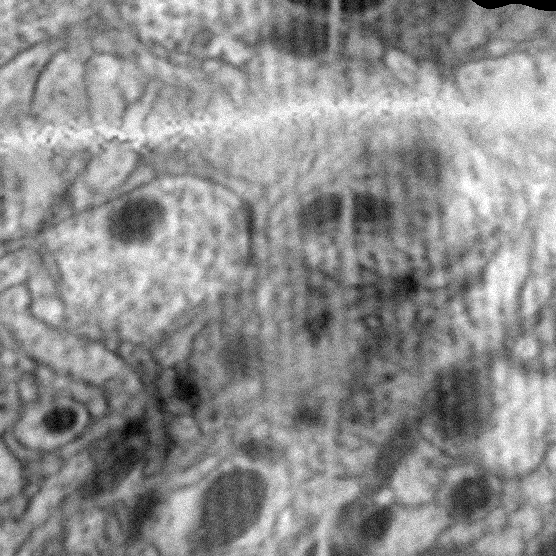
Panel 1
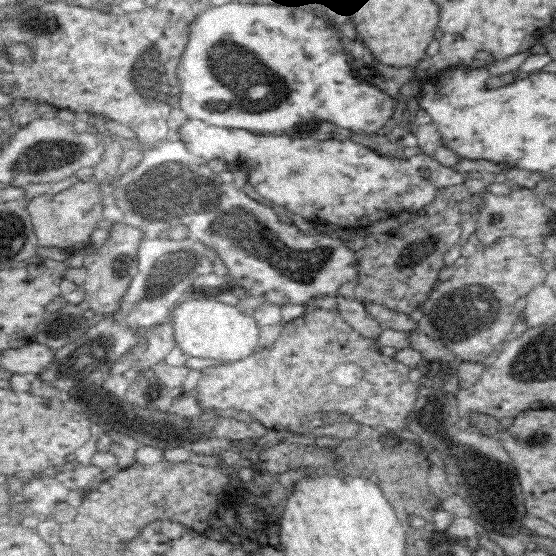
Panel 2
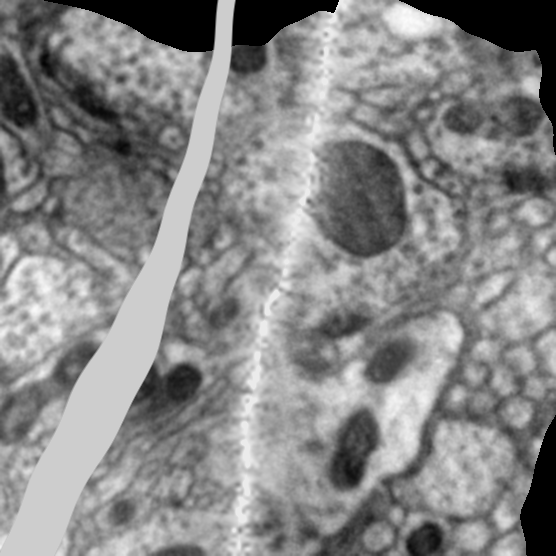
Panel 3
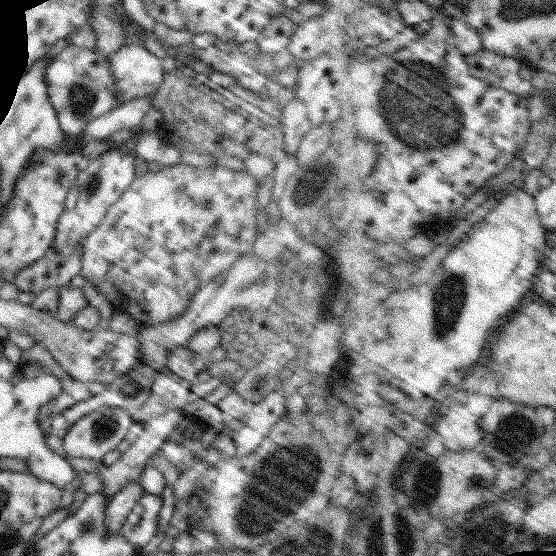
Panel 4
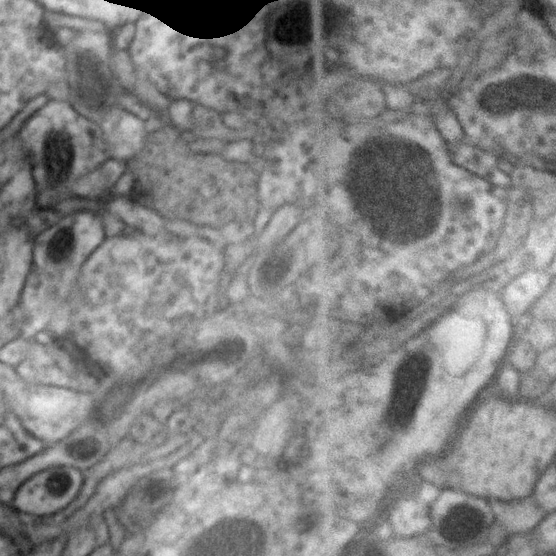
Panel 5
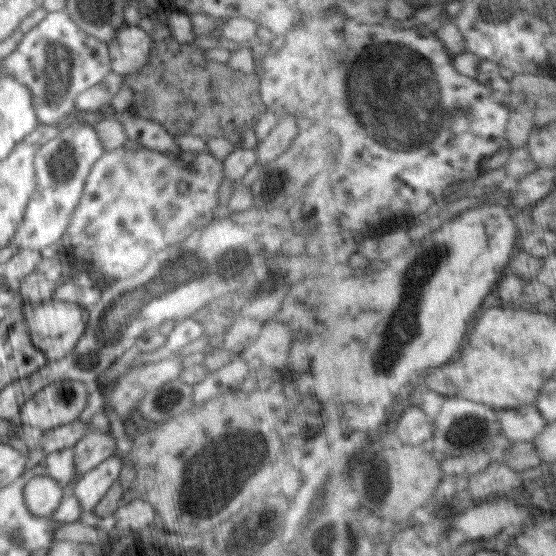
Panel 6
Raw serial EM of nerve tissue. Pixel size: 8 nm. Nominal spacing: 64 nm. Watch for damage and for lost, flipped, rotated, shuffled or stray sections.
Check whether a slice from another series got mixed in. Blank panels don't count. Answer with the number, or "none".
2

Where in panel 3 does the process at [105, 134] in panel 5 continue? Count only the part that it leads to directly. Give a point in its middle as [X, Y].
[65, 159]

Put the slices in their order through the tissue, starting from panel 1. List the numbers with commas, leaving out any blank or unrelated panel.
1, 4, 5, 6, 3

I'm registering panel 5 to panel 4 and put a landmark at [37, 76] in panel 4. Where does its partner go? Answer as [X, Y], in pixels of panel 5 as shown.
[16, 129]

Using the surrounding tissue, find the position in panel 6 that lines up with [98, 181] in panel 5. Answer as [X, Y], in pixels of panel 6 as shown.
[99, 93]

